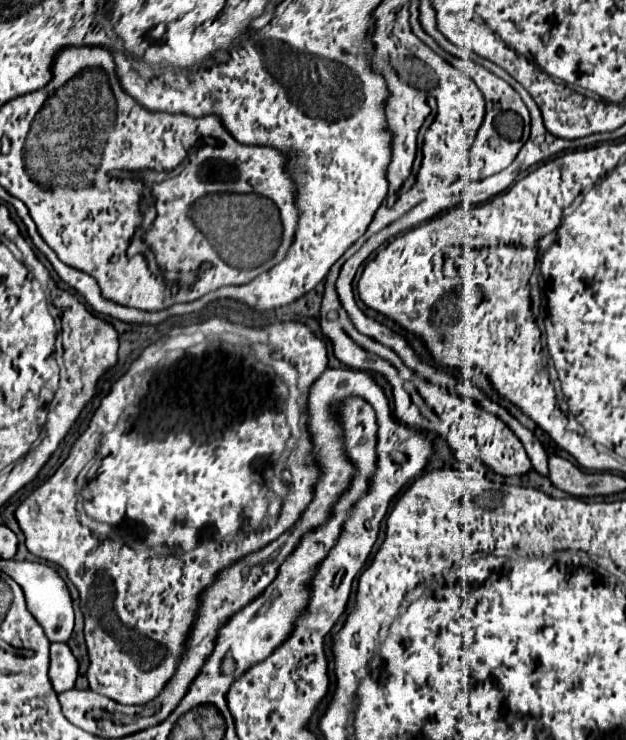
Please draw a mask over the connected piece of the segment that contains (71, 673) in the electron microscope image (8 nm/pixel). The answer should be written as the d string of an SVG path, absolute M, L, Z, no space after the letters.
M51 644L51 664L49 664L49 680L53 690L61 694L63 690L71 690L77 680L77 660L71 654L67 644Z

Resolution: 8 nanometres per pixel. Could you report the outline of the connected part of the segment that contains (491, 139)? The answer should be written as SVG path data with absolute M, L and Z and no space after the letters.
M475 66L475 72L471 72L471 78L483 92L483 98L487 104L487 114L485 114L485 120L483 120L483 124L477 132L477 138L473 142L473 148L471 148L467 174L471 180L483 180L483 178L489 178L489 176L505 170L515 160L521 146L529 138L531 120L529 120L529 110L523 104L521 96L505 80L495 78L483 66Z

